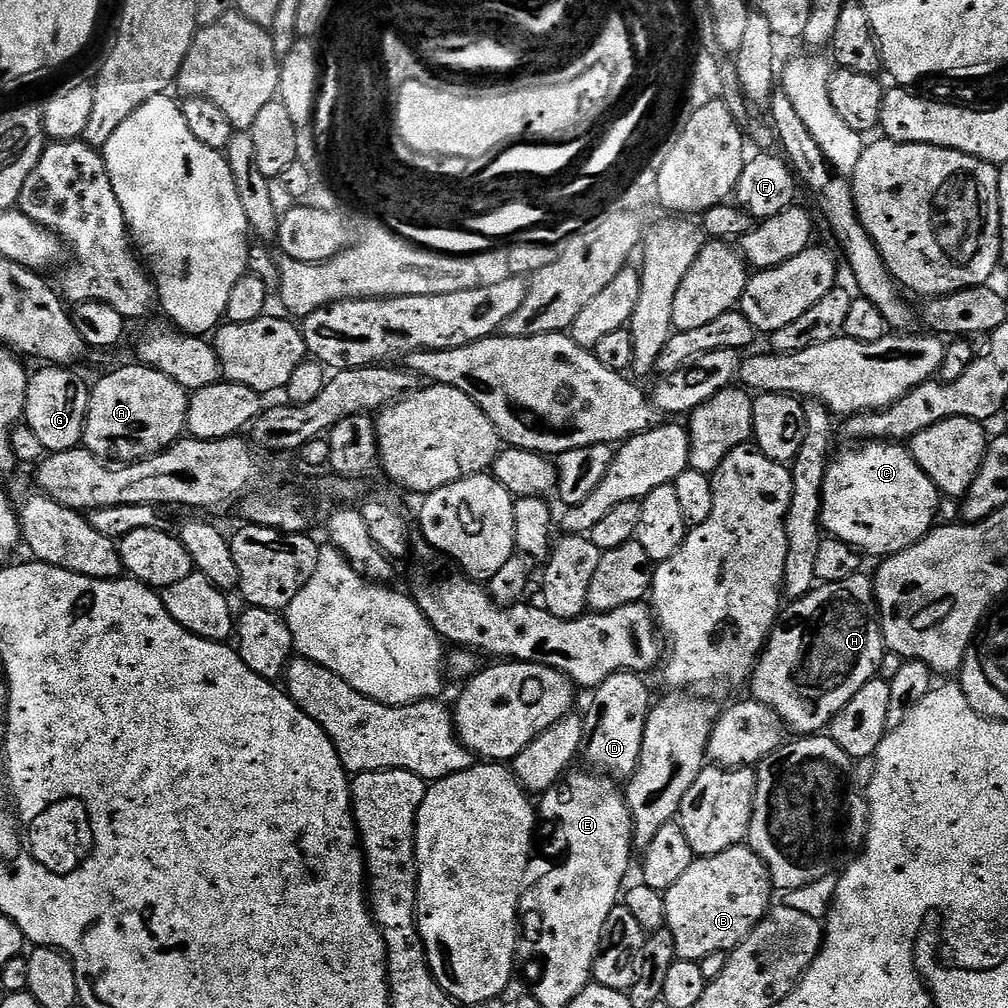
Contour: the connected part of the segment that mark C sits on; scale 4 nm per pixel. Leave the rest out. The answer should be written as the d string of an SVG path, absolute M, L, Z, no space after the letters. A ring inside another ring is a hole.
M877 440L863 446L852 446L849 452L842 453L837 460L835 457L829 463L824 493L820 499L820 523L831 539L849 544L865 557L883 558L914 546L932 531L937 523L936 511L940 508L940 500L942 493L936 489L922 466L914 462L911 451L903 443Z

